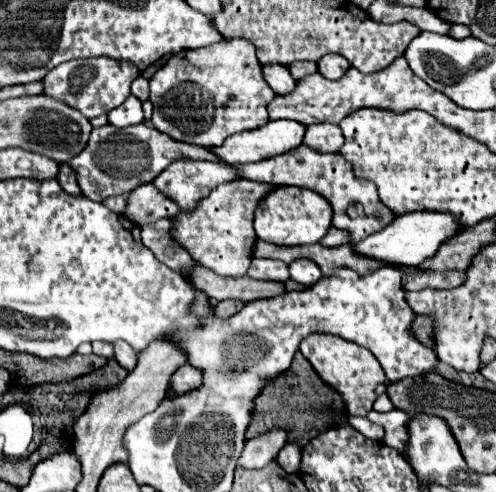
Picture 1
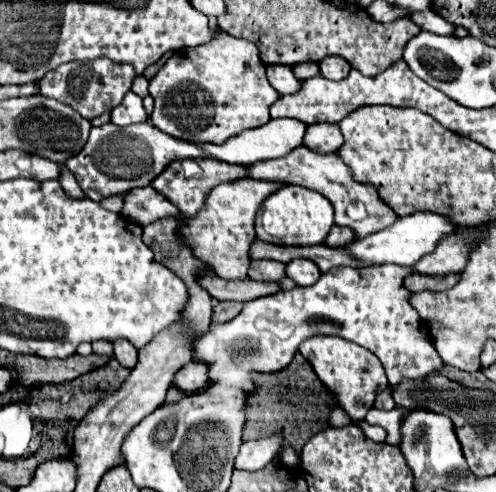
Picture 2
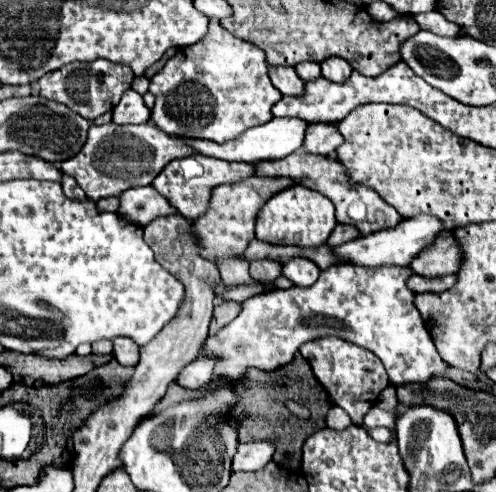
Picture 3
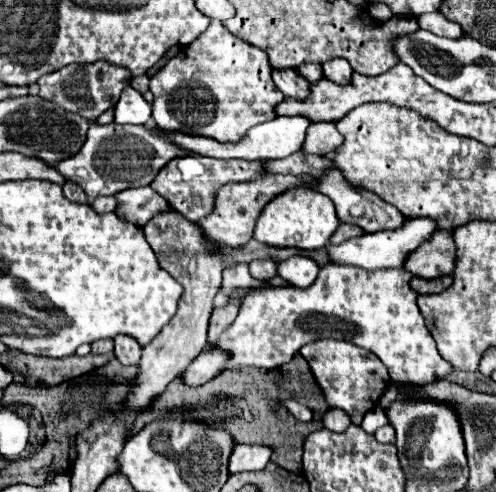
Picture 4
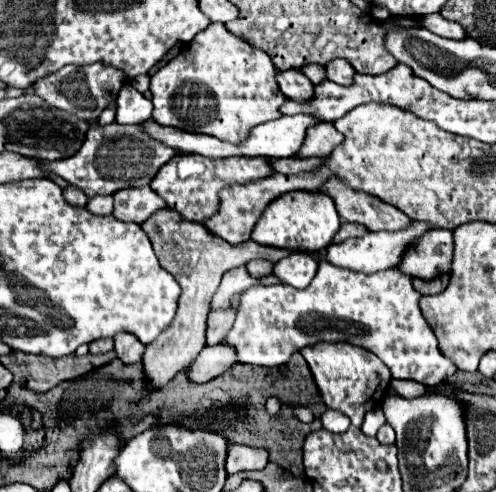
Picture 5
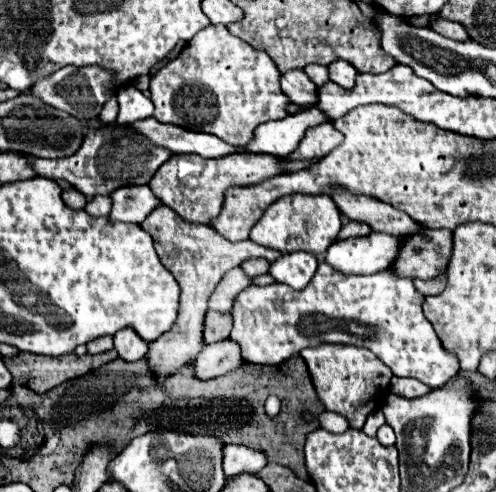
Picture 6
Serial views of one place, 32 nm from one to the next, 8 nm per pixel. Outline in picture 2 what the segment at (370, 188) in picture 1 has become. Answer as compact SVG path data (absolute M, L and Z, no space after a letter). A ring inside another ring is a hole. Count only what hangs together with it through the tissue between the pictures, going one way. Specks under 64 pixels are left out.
M300 146L284 158L264 160L264 162L256 162L256 164L248 166L248 176L258 178L258 180L274 180L274 182L278 180L278 182L286 182L286 184L298 184L298 186L320 192L334 206L334 214L336 214L334 222L338 226L352 228L356 232L356 238L364 238L372 232L384 230L398 220L398 214L392 212L392 208L388 208L388 204L380 202L376 188L372 188L370 184L360 184L360 182L352 180L350 170L344 166L344 162L340 160L338 154L316 154L316 152L310 152L308 148Z

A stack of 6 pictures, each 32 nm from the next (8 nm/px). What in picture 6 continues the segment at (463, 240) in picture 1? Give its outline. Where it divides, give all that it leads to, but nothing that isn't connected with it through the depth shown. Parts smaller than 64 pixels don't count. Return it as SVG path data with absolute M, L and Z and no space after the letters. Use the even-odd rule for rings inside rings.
M426 228L424 232L402 240L398 256L388 270L400 278L430 280L446 270L450 254L452 232Z

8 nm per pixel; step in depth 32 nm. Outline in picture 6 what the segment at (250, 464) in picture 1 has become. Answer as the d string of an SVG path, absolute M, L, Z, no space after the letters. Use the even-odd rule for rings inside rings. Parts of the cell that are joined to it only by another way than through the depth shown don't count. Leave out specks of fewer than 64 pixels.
M224 446L222 450L222 468L226 476L236 476L238 472L260 472L266 466L262 452L244 448L244 446Z

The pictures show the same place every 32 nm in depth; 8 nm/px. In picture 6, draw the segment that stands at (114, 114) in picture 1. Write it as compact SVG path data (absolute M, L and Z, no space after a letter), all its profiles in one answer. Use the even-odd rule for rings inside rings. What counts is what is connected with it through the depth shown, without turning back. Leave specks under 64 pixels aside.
M132 84L120 86L116 96L118 96L118 104L120 104L120 112L118 112L120 124L148 118L154 112L152 100L148 96L144 96L140 90L136 90Z

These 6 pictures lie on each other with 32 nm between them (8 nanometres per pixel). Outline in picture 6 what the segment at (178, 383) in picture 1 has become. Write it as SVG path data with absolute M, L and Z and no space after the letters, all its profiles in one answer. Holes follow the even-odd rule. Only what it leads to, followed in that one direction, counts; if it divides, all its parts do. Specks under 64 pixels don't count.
M230 338L204 346L194 362L196 362L196 376L202 380L224 376L226 372L232 372L246 364L240 346L234 344L234 340Z

